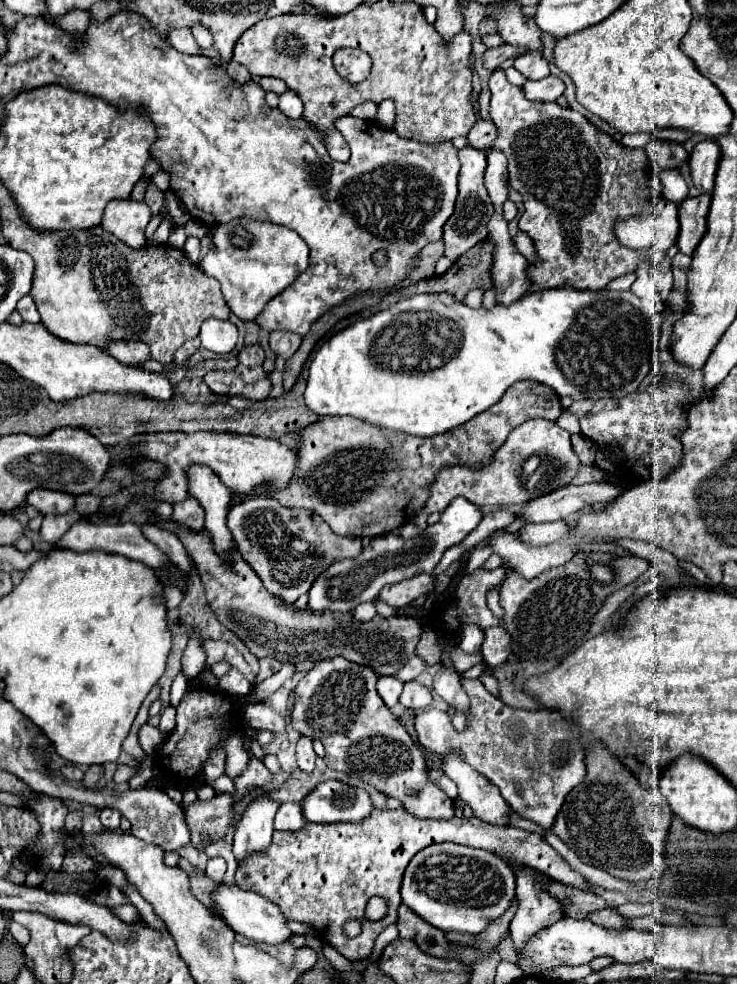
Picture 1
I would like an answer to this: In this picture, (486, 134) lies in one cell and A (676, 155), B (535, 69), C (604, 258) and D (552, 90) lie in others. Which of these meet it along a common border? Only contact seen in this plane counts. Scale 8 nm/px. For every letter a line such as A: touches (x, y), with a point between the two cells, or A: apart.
A: apart
B: apart
C: touches (496, 134)
D: apart

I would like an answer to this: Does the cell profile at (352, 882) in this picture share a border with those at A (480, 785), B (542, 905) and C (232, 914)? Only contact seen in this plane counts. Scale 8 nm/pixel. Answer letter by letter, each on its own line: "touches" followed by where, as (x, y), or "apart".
A: touches (491, 823)
B: touches (534, 870)
C: touches (263, 896)

